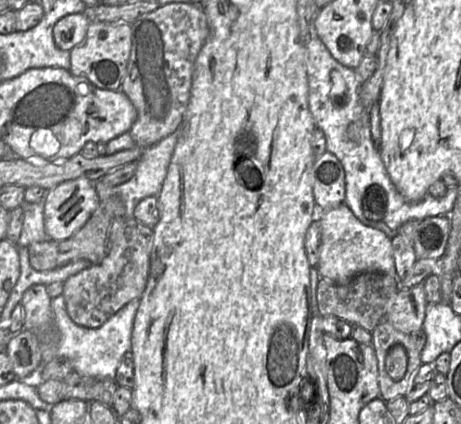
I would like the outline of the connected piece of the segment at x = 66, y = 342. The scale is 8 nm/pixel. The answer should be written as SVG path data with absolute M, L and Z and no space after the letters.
M63 294L52 298L57 356L70 359L74 372L80 375L95 379L114 379L121 359L126 352L131 350L133 324L139 305L140 299L131 300L102 326L92 329L79 326L72 321L67 313Z

